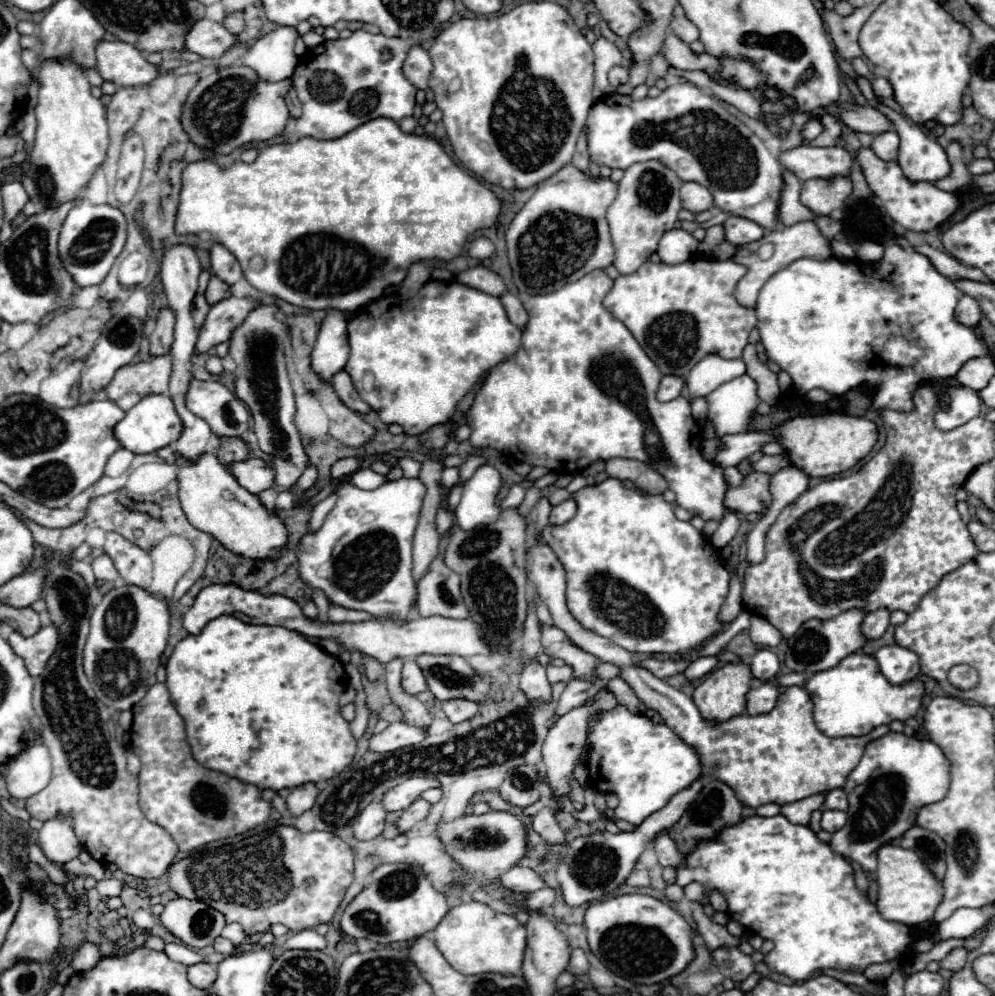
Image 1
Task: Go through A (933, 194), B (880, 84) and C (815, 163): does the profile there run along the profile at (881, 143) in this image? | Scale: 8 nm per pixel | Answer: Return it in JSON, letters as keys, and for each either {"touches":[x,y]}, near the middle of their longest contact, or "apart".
{"A":{"touches":[880,157]},"B":"apart","C":"apart"}

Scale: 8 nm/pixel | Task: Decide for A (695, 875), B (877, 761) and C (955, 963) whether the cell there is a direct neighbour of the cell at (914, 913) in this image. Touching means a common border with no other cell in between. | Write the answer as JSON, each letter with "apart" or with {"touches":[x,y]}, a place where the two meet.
{"A":{"touches":[890,920]},"B":{"touches":[876,856]},"C":"apart"}

